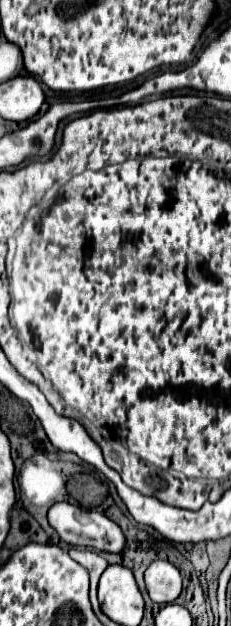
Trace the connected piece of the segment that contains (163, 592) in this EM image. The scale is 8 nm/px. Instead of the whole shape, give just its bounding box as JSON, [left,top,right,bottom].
[145,560,181,604]

